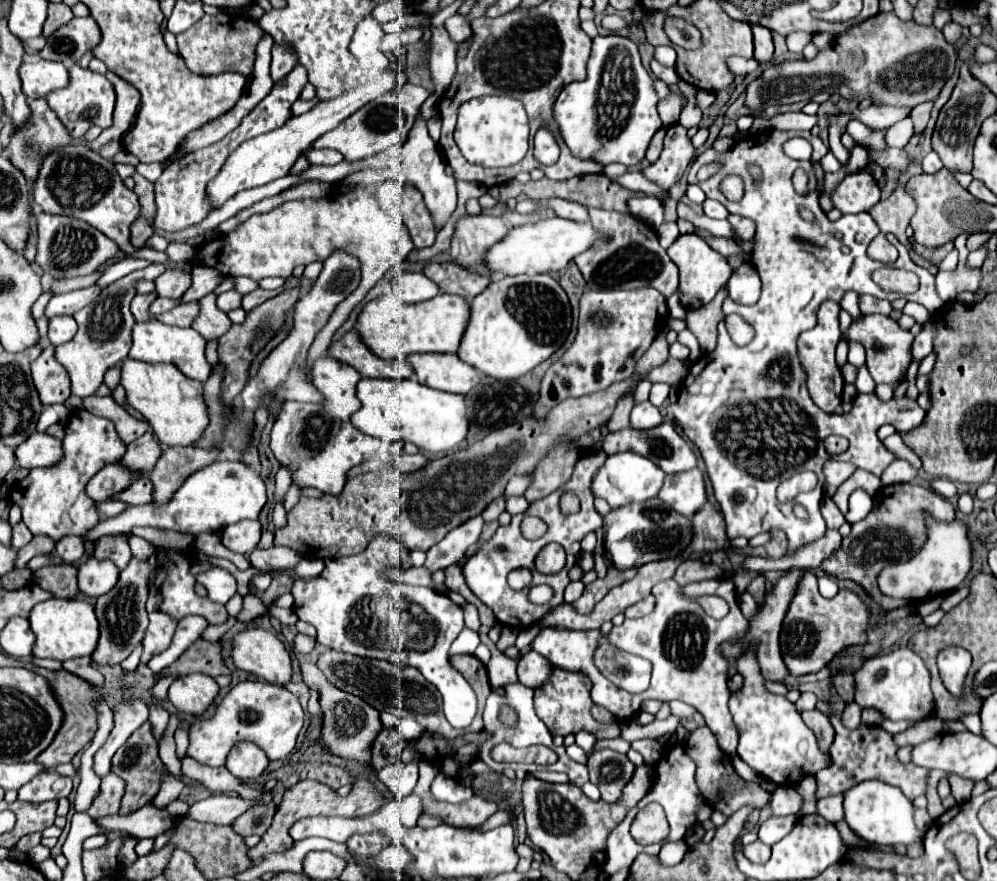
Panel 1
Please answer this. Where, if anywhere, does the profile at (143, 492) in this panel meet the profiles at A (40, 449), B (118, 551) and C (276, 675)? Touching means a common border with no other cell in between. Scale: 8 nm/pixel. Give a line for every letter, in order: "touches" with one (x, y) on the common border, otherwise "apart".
A: apart
B: apart
C: apart

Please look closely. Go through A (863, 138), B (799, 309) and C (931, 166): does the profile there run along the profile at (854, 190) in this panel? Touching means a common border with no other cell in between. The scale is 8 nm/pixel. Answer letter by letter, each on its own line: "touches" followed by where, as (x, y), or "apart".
A: apart
B: touches (855, 213)
C: apart

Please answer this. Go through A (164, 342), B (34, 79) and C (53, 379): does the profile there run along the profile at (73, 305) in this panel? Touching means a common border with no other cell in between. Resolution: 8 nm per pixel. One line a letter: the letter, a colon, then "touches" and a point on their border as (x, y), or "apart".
A: apart
B: apart
C: apart

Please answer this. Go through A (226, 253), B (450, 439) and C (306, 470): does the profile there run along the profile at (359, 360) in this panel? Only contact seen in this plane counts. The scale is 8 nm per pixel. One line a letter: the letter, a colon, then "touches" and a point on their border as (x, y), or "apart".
A: touches (328, 347)
B: touches (369, 378)
C: touches (345, 363)

